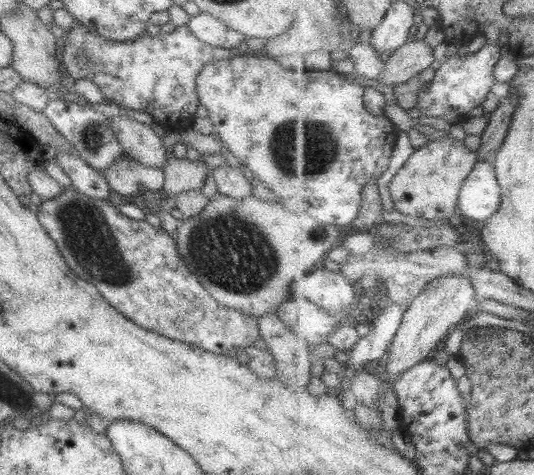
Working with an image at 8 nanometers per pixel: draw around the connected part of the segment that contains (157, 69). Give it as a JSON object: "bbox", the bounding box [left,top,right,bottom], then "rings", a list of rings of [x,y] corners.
{"bbox":[59,23,239,132],"rings":[[[76,23],[74,28],[66,31],[66,42],[61,42],[59,47],[60,61],[65,74],[73,81],[90,79],[98,85],[105,98],[110,99],[111,103],[116,103],[120,109],[146,111],[158,124],[174,132],[186,132],[192,127],[196,109],[201,104],[196,89],[196,78],[200,70],[210,62],[233,59],[239,55],[237,48],[214,47],[200,41],[190,31],[188,24],[175,26],[172,33],[160,31],[156,36],[152,36],[144,31],[132,40],[114,41],[94,34],[82,24]]]}

